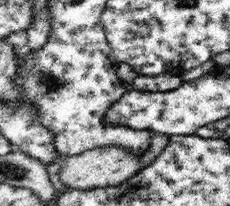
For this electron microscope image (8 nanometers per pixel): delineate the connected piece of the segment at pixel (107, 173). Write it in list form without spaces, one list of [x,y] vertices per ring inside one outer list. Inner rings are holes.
[[[154,133],[151,136],[149,150],[139,154],[139,157],[129,154],[118,146],[103,146],[103,148],[85,150],[85,152],[77,154],[78,156],[65,158],[65,164],[59,168],[59,180],[67,188],[75,190],[93,190],[93,188],[119,186],[121,182],[125,182],[125,180],[131,178],[139,170],[146,168],[151,162],[154,162],[159,153],[169,144],[169,140],[169,135]]]

